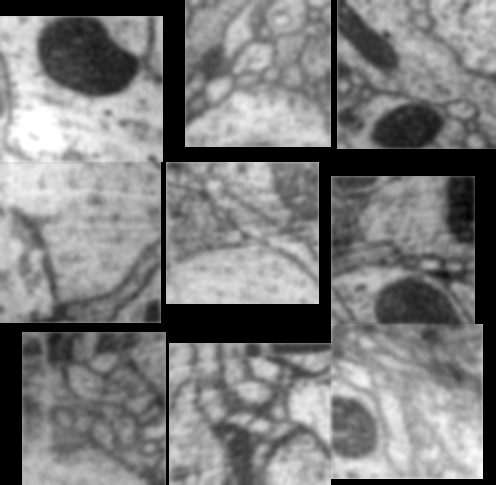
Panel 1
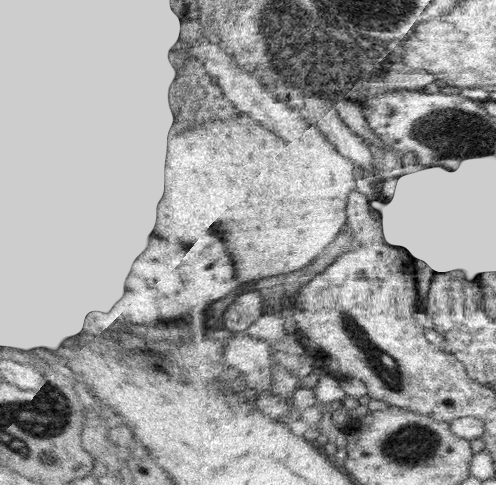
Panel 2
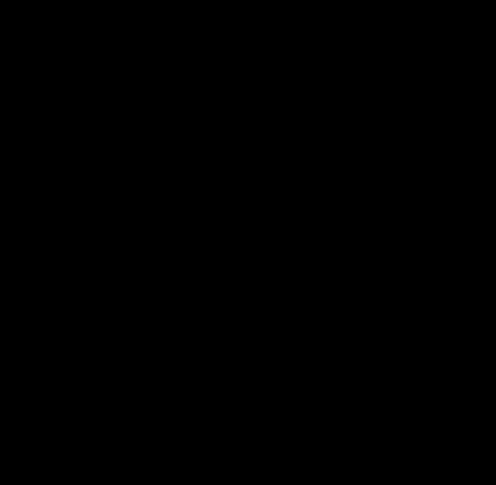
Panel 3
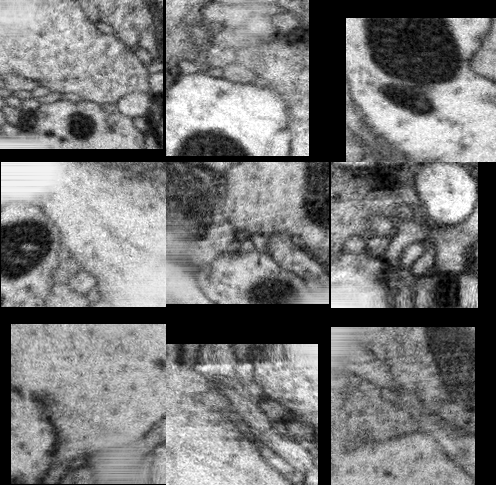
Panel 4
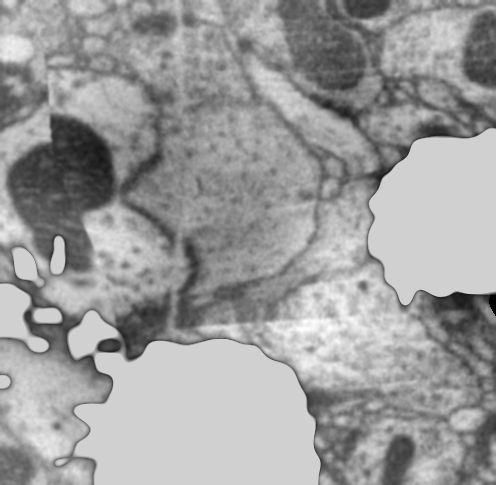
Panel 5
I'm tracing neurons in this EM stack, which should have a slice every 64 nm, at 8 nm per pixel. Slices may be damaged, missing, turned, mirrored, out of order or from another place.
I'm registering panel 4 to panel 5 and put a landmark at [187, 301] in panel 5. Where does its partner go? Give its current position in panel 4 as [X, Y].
[44, 475]

